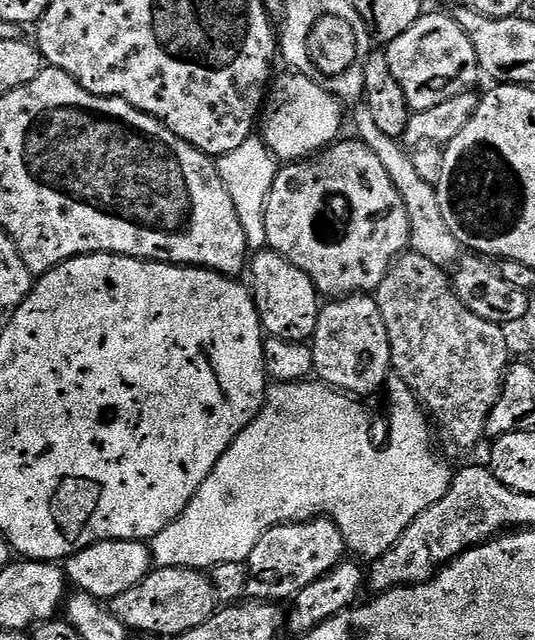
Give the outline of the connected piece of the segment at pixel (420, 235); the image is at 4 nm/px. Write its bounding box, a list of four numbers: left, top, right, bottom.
[352,102,462,268]

